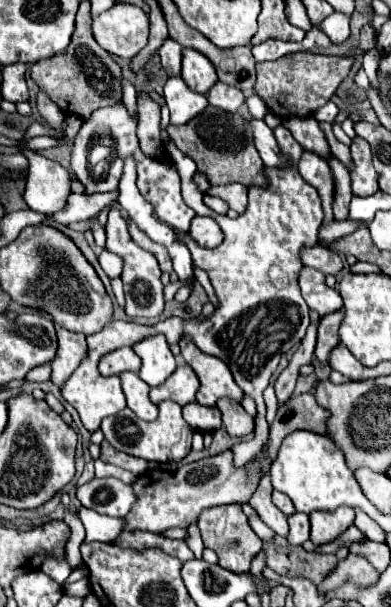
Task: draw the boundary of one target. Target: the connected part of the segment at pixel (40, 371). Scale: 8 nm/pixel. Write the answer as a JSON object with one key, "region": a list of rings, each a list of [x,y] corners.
{"region":[[[46,363],[46,365],[34,367],[34,369],[26,375],[26,379],[28,379],[28,381],[48,381],[48,379],[50,379],[50,373],[52,373],[50,363]]]}

